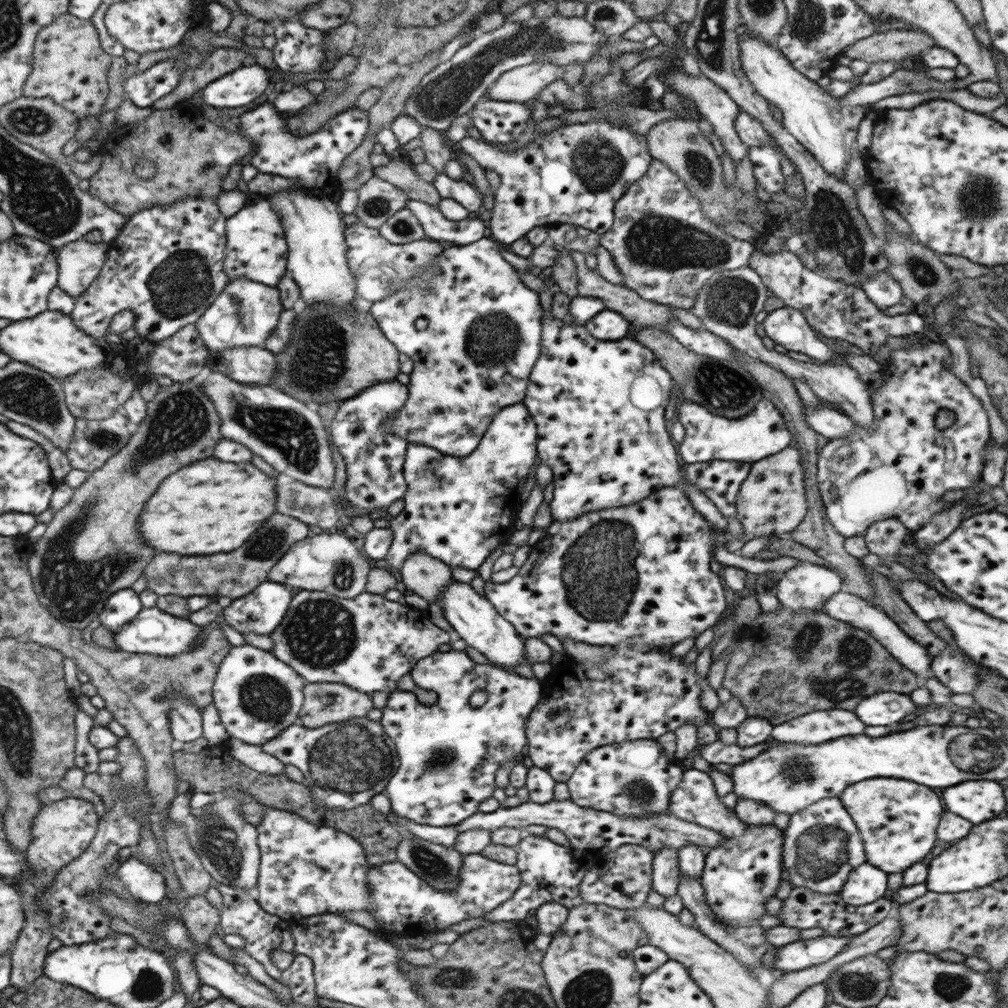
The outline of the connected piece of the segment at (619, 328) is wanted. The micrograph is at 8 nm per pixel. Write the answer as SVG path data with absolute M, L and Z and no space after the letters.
M608 309L586 321L584 325L594 338L602 341L620 340L630 330L630 322L626 317Z

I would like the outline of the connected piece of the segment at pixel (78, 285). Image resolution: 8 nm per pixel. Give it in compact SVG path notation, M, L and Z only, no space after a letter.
M85 239L70 242L58 250L58 285L72 298L81 297L97 280L105 266L111 244L92 244Z

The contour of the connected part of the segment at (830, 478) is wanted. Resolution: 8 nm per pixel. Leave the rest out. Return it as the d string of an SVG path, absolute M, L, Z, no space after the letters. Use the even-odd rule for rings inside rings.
M918 342L908 346L908 348L891 351L890 355L892 359L886 365L882 366L882 385L871 396L872 410L874 412L874 427L868 429L868 427L855 424L856 427L854 427L852 433L848 433L844 437L835 438L835 440L822 441L821 447L818 450L817 481L819 482L818 489L820 489L820 495L822 495L822 503L824 503L824 511L826 511L826 517L828 517L832 526L834 526L836 532L839 532L846 538L864 535L870 524L880 522L880 520L886 520L888 517L898 518L907 529L913 532L922 528L924 524L928 524L932 520L932 516L936 516L938 512L942 512L944 508L950 505L946 501L940 501L946 492L970 488L980 480L982 468L984 468L984 452L987 450L989 441L991 440L988 414L982 407L982 401L974 396L966 383L960 380L950 369L952 368L952 354L946 343L928 342L928 344L922 344ZM942 408L952 410L956 414L955 422L950 427L944 429L936 427L936 413L938 410L942 410Z

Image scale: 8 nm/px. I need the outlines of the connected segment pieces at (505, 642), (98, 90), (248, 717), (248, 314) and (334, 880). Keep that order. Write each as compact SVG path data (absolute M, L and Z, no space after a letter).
M452 581L450 585L442 589L440 600L442 600L440 606L450 626L458 632L468 647L475 648L482 653L496 664L494 665L496 668L508 672L508 667L526 664L523 662L524 639L516 632L514 626L494 608L494 605L484 595L478 594L470 583Z
M69 12L58 17L36 35L32 59L34 64L25 83L24 96L51 98L80 119L106 114L106 106L110 102L110 82L107 78L114 64L114 55L101 45L97 27L91 21Z
M250 645L233 647L217 674L213 686L213 706L229 738L261 747L286 728L300 724L305 684L304 678L271 652Z
M238 277L229 281L226 294L215 302L196 320L195 325L200 337L209 350L220 352L230 348L250 348L250 346L266 349L266 340L276 330L278 320L285 309L281 304L279 290L276 286Z
M266 805L262 822L257 826L257 843L260 849L260 870L254 894L258 904L266 912L284 920L309 917L317 914L340 914L340 912L368 912L372 906L368 872L371 864L366 851L353 836L344 831L308 822L292 811Z

